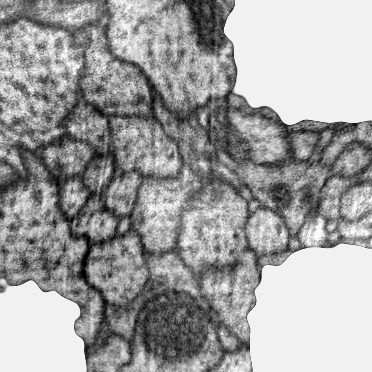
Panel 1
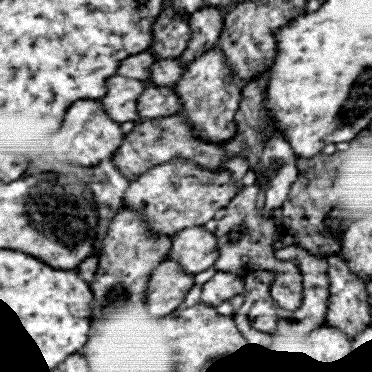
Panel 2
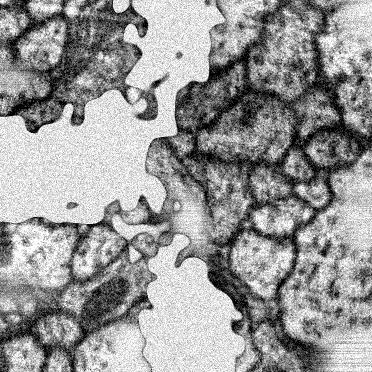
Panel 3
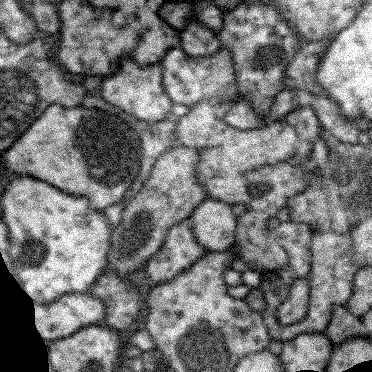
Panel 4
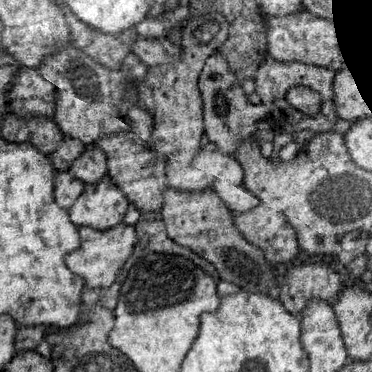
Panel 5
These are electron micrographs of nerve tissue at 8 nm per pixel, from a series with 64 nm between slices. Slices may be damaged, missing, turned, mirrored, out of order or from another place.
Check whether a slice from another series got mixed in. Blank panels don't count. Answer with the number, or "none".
none

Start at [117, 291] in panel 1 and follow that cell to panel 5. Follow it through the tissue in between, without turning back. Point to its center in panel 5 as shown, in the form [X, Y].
[99, 260]

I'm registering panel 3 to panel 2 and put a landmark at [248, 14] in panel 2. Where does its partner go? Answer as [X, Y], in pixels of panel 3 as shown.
[299, 70]

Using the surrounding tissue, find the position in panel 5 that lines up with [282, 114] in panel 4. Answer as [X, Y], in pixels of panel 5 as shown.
[149, 82]

